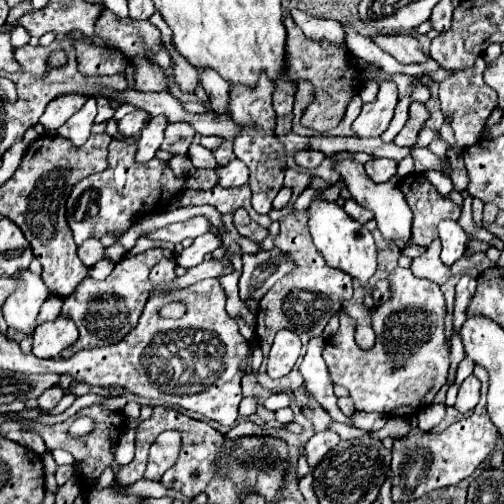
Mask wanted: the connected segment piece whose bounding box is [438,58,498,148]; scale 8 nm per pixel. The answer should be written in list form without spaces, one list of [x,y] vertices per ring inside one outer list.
[[[482,58],[470,68],[457,70],[454,74],[439,83],[439,100],[441,109],[445,118],[450,118],[450,125],[454,130],[454,138],[456,138],[456,146],[458,148],[468,148],[474,142],[480,140],[484,122],[488,118],[488,114],[496,108],[496,90],[490,88],[484,82],[484,62]]]

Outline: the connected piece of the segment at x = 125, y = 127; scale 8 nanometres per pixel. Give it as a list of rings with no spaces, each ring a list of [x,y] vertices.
[[[136,108],[134,112],[126,114],[126,116],[118,122],[118,128],[120,128],[120,132],[122,132],[124,136],[136,136],[136,134],[144,128],[144,124],[146,124],[148,118],[150,118],[148,112],[144,112],[142,108]]]

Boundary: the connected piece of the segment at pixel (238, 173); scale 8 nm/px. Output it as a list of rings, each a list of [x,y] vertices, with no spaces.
[[[234,160],[224,168],[216,168],[216,174],[218,174],[218,184],[224,188],[236,188],[248,182],[248,168],[240,160]]]

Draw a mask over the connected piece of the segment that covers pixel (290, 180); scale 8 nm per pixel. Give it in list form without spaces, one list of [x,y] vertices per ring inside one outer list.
[[[286,170],[286,180],[284,180],[284,186],[292,188],[292,200],[308,186],[312,174],[310,172],[298,172],[298,170]]]

